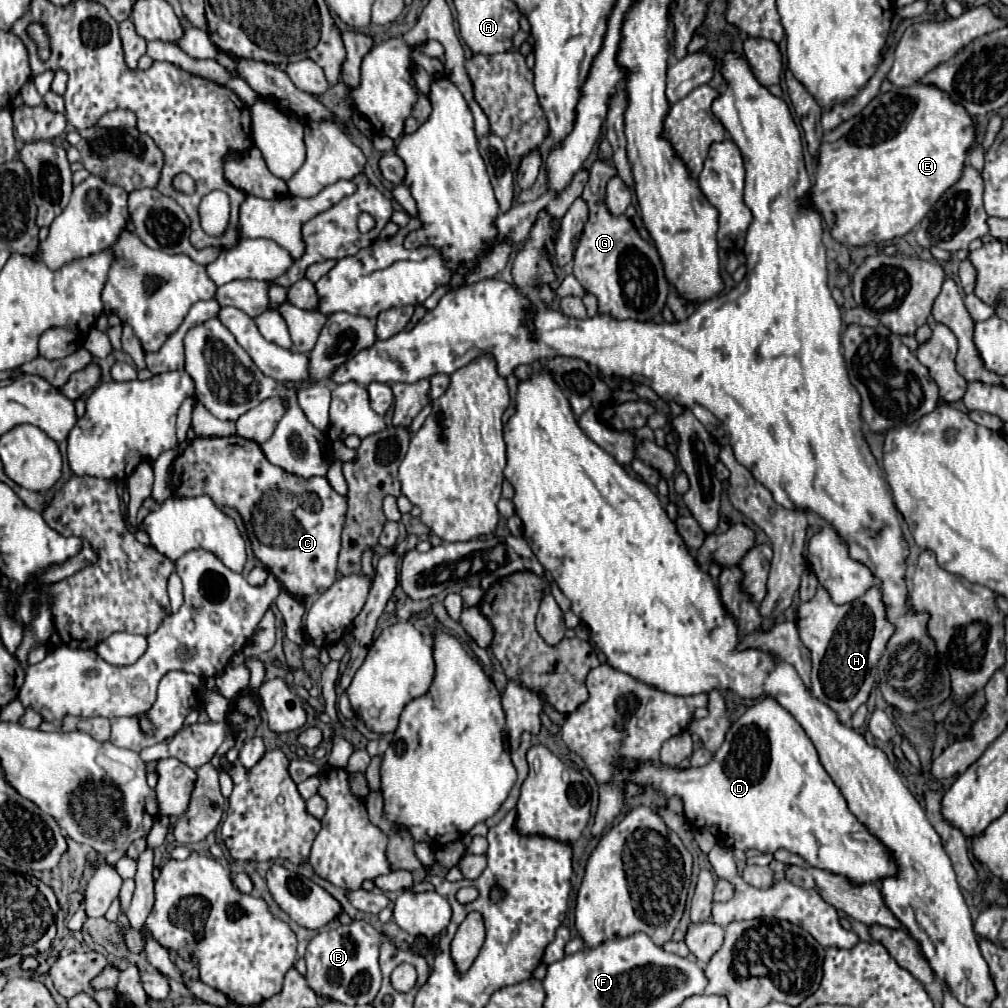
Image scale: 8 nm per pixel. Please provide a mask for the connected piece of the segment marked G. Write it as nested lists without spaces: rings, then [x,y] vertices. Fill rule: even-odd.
[[[601,159],[589,167],[589,181],[581,195],[589,207],[589,219],[583,229],[583,237],[579,239],[581,243],[575,249],[573,275],[581,281],[587,293],[593,293],[599,299],[599,313],[611,313],[617,319],[651,321],[665,305],[669,281],[657,249],[639,237],[631,219],[625,215],[615,217],[607,209],[605,187],[615,175],[615,165]]]

